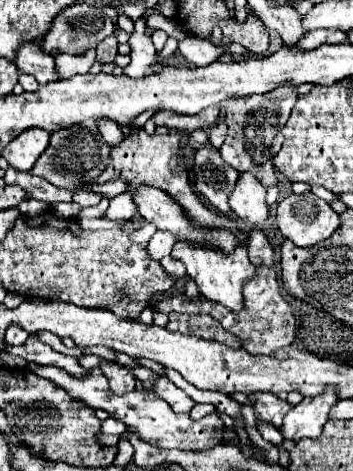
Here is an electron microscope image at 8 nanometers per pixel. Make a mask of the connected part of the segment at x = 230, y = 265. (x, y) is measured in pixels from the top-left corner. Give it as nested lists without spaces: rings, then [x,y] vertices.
[[[175,241],[171,255],[177,257],[185,265],[187,275],[197,283],[203,297],[207,297],[209,301],[221,303],[235,313],[243,309],[241,287],[255,273],[255,265],[249,261],[245,245],[237,245],[237,249],[233,253],[217,253],[217,249],[209,249],[209,245],[197,247],[197,245],[191,245],[189,241]]]

